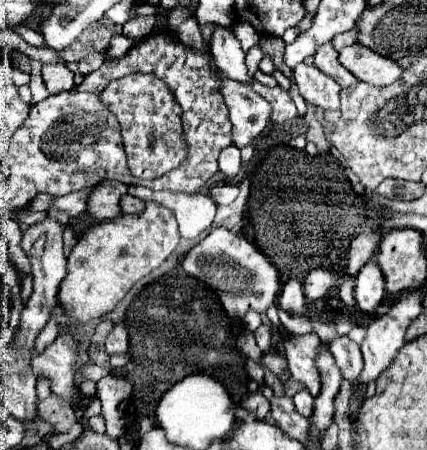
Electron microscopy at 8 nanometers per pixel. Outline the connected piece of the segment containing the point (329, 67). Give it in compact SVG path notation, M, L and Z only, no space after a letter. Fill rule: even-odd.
M330 42L324 44L322 48L318 48L318 52L314 54L314 64L322 72L326 72L330 78L334 78L342 88L350 88L350 86L358 84L356 76L338 62L338 52L332 48Z

